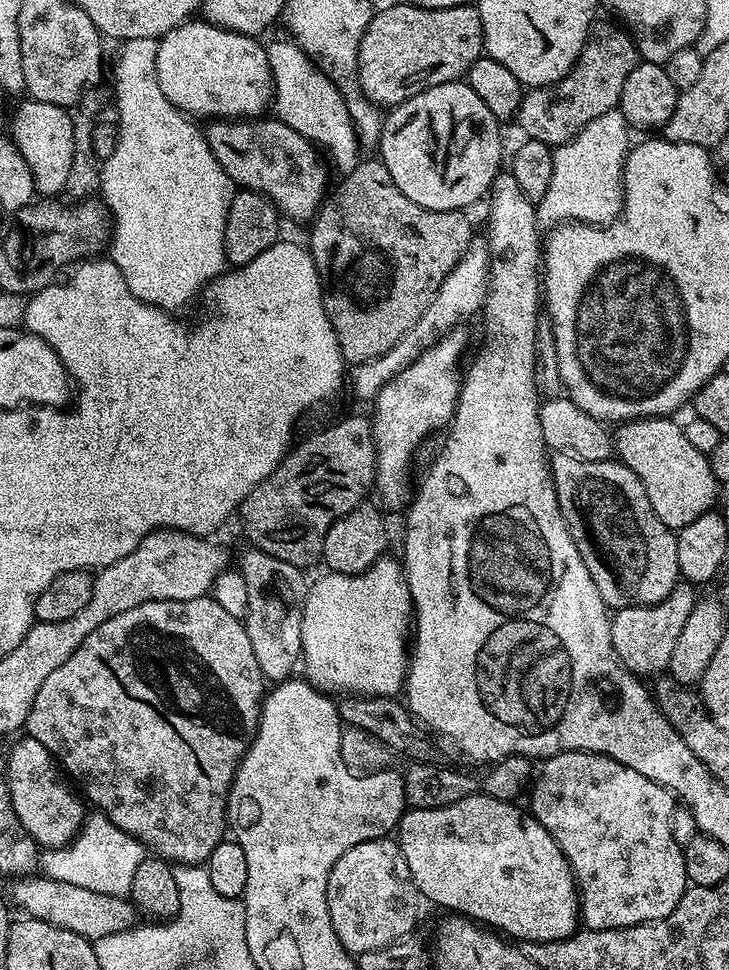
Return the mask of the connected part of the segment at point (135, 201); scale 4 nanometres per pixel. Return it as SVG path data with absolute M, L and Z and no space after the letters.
M130 38L119 45L116 145L110 158L102 161L98 196L110 217L110 258L118 266L130 294L155 308L176 310L172 308L186 307L225 271L224 231L234 185L226 170L210 158L208 141L201 129L196 129L192 125L195 123L162 94L156 69L159 45L157 38Z

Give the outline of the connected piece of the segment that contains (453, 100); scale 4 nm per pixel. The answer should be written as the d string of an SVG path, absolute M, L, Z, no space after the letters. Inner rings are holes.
M455 80L454 82L446 82L439 84L433 88L422 90L418 94L414 94L414 98L410 98L406 102L395 105L391 109L392 112L383 117L380 126L380 143L378 145L378 158L386 166L386 170L390 170L390 178L394 178L394 186L398 186L398 190L402 194L406 194L406 198L410 198L410 202L418 202L418 206L426 206L426 210L468 210L471 204L476 204L485 199L491 193L494 178L502 171L500 159L504 156L504 140L500 137L501 121L494 118L494 114L490 114L490 110L486 107L486 102L482 102L482 98L478 98L478 94L474 94L474 90L466 82Z

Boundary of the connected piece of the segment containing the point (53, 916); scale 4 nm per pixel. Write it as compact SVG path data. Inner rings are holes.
M29 874L13 879L13 905L21 908L25 917L33 920L45 920L54 926L62 926L62 930L70 930L74 934L96 941L106 938L106 934L126 932L136 927L138 909L131 899L110 894L98 894L94 890L85 890L82 886L73 886L70 882L58 882L43 874Z

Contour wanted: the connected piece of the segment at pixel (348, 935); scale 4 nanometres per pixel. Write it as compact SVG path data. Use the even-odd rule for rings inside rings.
M392 838L362 842L346 850L330 870L326 898L334 934L353 954L390 946L409 935L416 924L418 893L410 878L410 866L406 866L399 843Z

